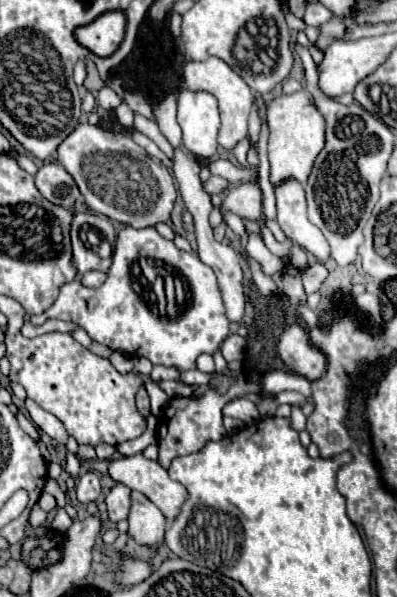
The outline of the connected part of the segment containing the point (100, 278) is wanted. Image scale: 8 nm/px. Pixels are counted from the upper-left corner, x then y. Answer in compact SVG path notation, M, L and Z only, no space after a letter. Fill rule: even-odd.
M86 272L80 276L80 282L86 286L86 288L98 288L100 284L104 284L106 280L106 274L104 272Z

